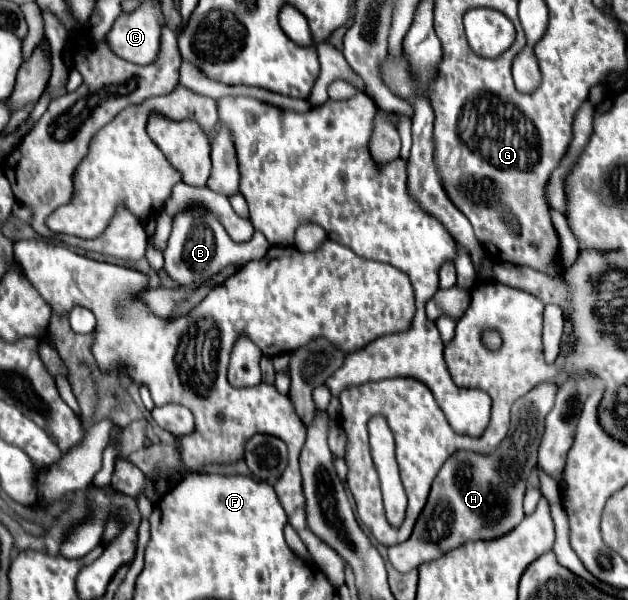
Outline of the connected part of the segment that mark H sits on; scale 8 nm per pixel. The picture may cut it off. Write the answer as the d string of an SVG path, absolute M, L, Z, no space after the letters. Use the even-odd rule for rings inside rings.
M519 400L511 410L509 434L495 454L483 456L475 452L457 452L443 464L431 486L429 500L417 518L413 534L405 542L389 548L389 560L395 570L409 572L423 562L441 558L449 548L457 548L467 540L497 538L523 520L525 480L535 466L537 446L545 430L545 416L551 408L553 400ZM447 516L453 516L449 526Z

